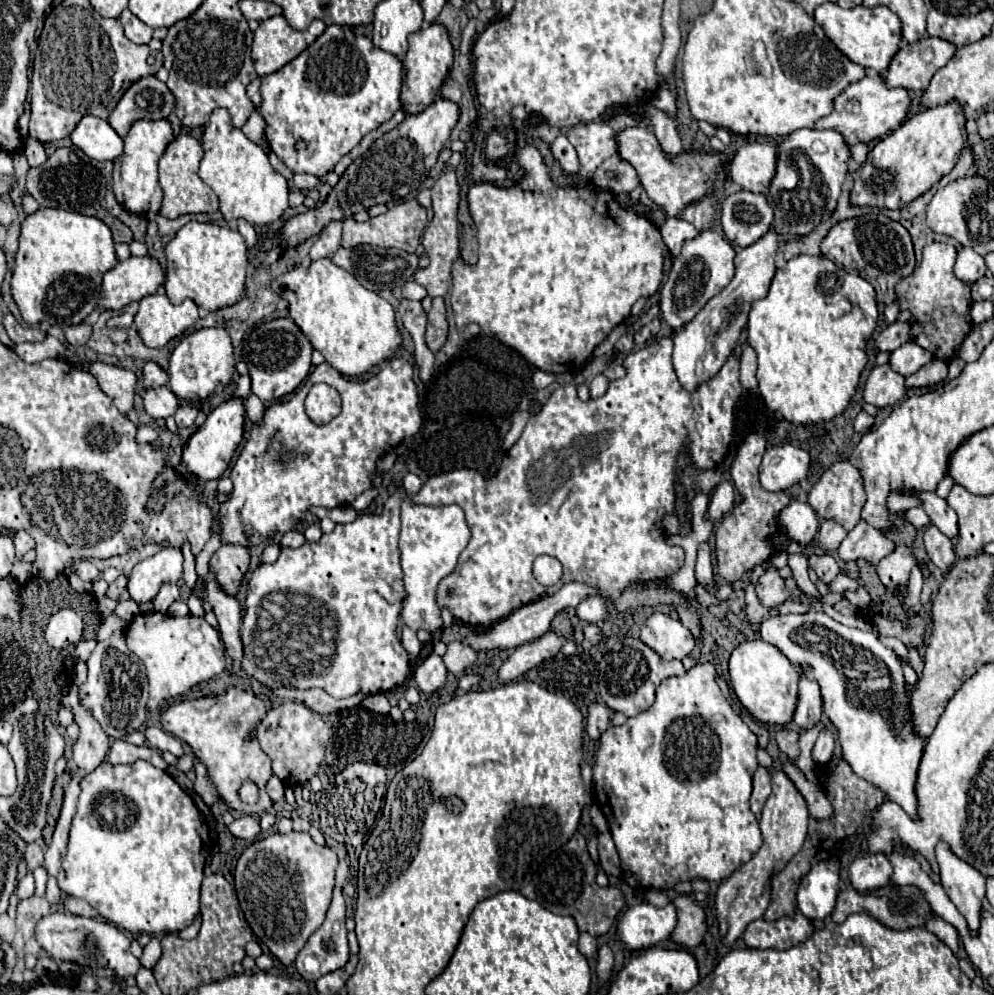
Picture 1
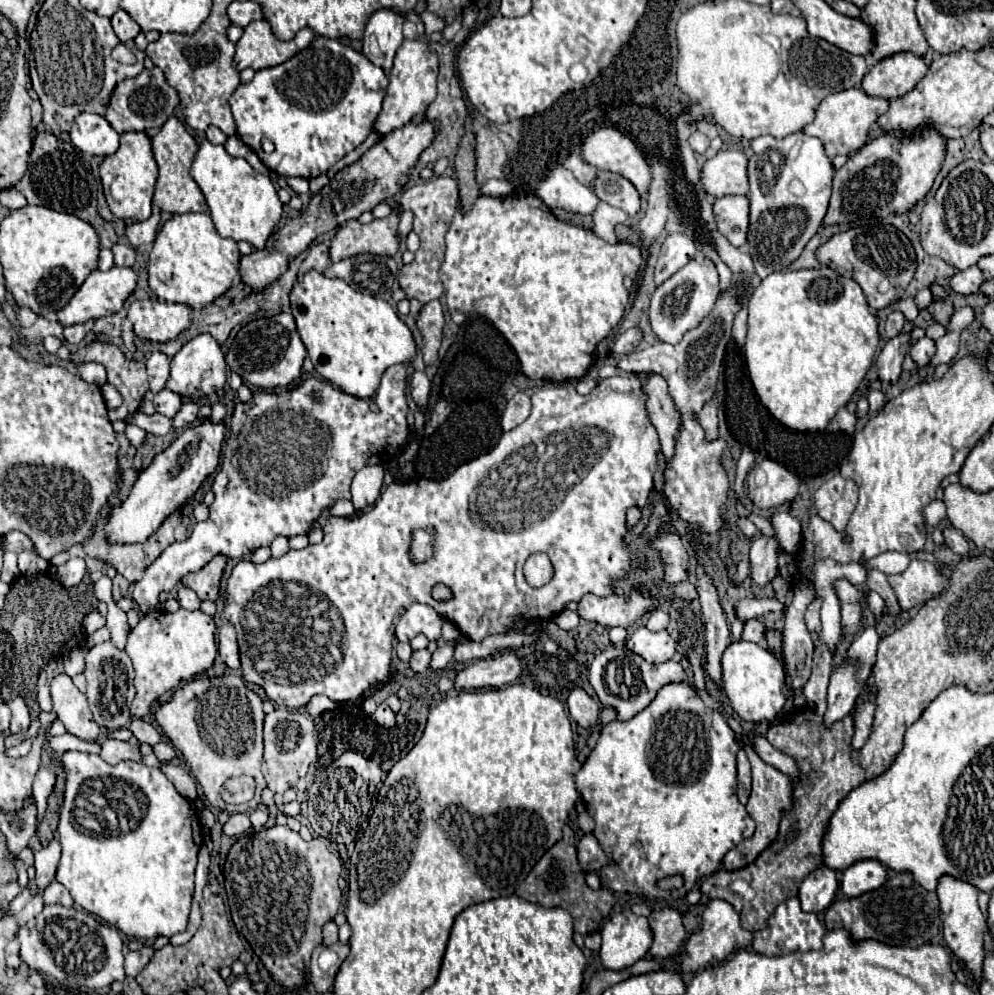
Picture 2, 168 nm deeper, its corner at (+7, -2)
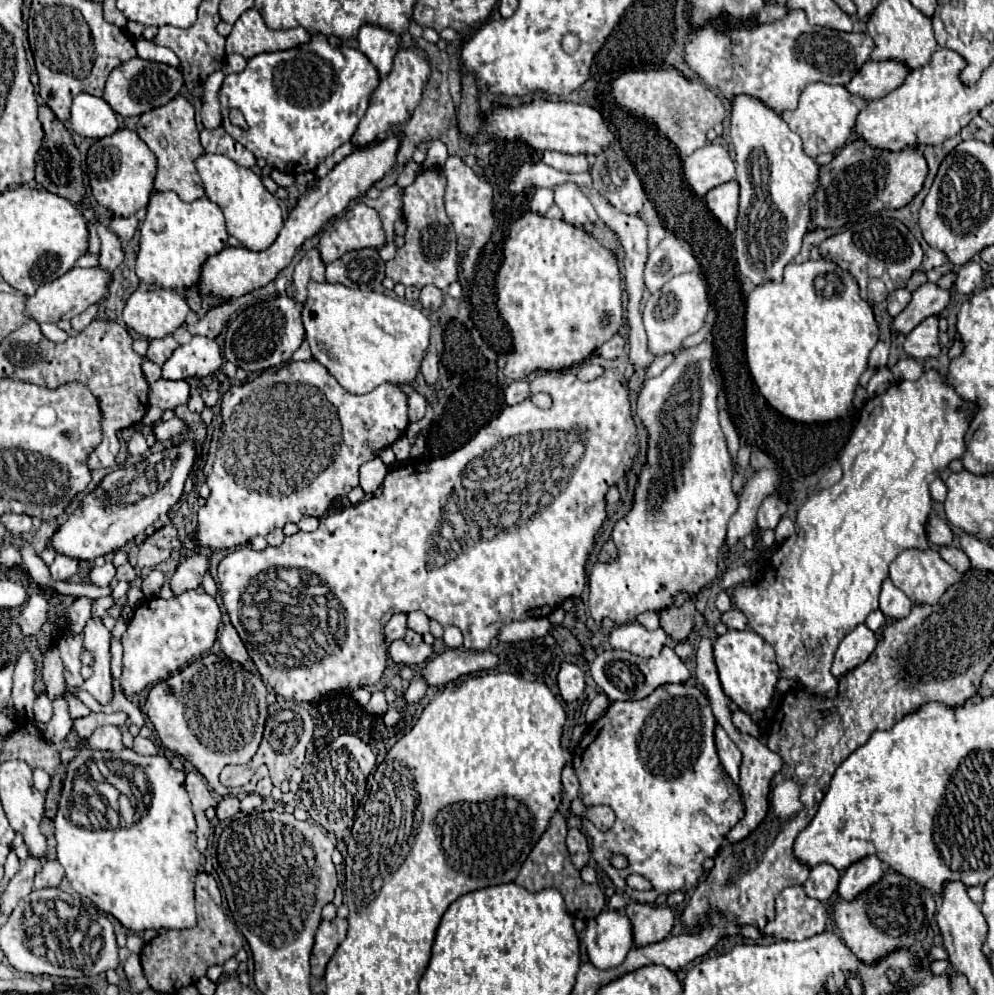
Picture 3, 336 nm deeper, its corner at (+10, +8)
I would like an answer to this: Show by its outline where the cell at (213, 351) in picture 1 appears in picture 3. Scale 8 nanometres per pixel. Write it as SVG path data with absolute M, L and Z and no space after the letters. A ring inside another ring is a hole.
M194 336L188 344L180 344L162 366L162 378L184 380L188 376L210 376L220 370L222 356L214 340Z

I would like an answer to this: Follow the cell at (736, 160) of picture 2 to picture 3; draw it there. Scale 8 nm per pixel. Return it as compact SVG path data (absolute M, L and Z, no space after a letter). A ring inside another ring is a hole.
M706 144L704 148L698 148L682 162L682 168L686 182L698 196L736 178L734 160L722 144Z

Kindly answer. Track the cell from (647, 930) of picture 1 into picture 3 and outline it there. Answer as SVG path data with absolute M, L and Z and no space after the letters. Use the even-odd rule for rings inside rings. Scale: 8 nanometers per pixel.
M606 910L598 918L586 922L584 944L588 960L598 966L598 970L610 970L620 966L634 946L630 920L616 910Z

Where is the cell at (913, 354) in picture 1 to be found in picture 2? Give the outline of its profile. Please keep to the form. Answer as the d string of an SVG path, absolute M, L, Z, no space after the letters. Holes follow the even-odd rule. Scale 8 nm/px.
M921 338L921 340L917 340L915 342L915 346L911 348L911 358L919 364L919 366L925 366L929 360L931 360L931 356L935 354L935 342L931 340L931 338Z

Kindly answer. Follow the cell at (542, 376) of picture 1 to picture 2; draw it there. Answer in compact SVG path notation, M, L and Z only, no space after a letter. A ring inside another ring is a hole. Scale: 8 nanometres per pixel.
M517 392L509 402L507 402L507 410L501 418L501 430L509 432L515 426L519 426L521 422L527 420L527 416L531 414L531 398L525 392Z

